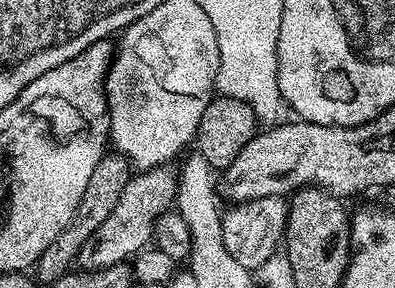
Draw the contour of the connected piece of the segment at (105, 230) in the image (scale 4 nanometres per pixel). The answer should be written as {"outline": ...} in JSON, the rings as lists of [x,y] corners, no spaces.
{"outline":[[[167,167],[145,169],[128,176],[125,187],[121,191],[121,199],[117,199],[117,207],[113,207],[105,223],[101,223],[101,227],[97,227],[97,231],[93,231],[89,239],[85,239],[77,262],[80,270],[108,269],[134,258],[137,253],[148,248],[153,237],[155,220],[162,213],[168,212],[173,205],[173,186],[176,184],[177,177],[168,169]]]}

